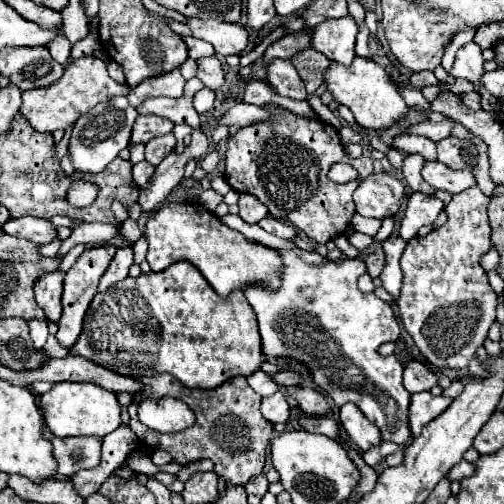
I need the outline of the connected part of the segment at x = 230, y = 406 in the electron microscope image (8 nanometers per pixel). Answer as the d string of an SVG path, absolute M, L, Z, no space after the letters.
M154 375L154 377L140 377L140 381L146 385L146 391L152 391L152 395L144 397L174 397L188 403L188 407L196 415L196 423L180 433L158 433L144 423L134 413L134 407L128 407L130 413L130 429L138 435L138 439L152 447L162 449L172 455L174 463L186 465L194 459L210 459L214 461L214 473L224 479L226 485L246 485L252 473L262 473L264 461L266 461L266 449L270 445L274 425L272 421L264 419L260 413L260 395L246 383L246 377L230 379L228 383L222 383L216 389L200 391L200 389L188 389L180 381L176 381L172 375Z

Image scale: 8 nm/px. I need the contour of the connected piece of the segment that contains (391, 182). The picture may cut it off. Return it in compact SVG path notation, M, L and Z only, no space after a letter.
M374 173L366 177L354 191L356 211L362 217L386 219L394 217L404 199L404 183L388 173Z

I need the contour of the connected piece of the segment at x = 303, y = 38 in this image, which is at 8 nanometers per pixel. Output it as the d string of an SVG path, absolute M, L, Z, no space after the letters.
M302 31L302 33L292 33L292 35L284 35L282 39L278 39L276 43L272 43L266 53L264 53L264 67L270 65L270 59L292 59L296 53L304 51L306 47L312 47L310 41L310 31Z

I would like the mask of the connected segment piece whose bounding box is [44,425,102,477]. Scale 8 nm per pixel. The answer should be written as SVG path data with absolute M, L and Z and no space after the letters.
M44 425L44 437L54 445L58 475L70 477L76 471L92 469L100 463L102 437L56 437Z

